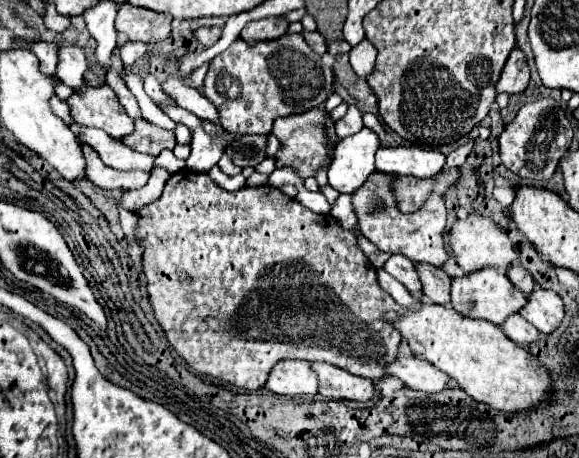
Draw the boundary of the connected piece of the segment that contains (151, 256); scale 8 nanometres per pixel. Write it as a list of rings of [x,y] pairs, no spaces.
[[[186,169],[174,173],[160,199],[140,207],[136,217],[154,315],[168,343],[196,373],[256,391],[280,359],[324,361],[366,379],[384,377],[384,363],[396,359],[402,337],[382,315],[402,307],[380,289],[376,269],[360,251],[356,237],[330,215],[312,213],[270,185],[226,191],[208,173]]]

